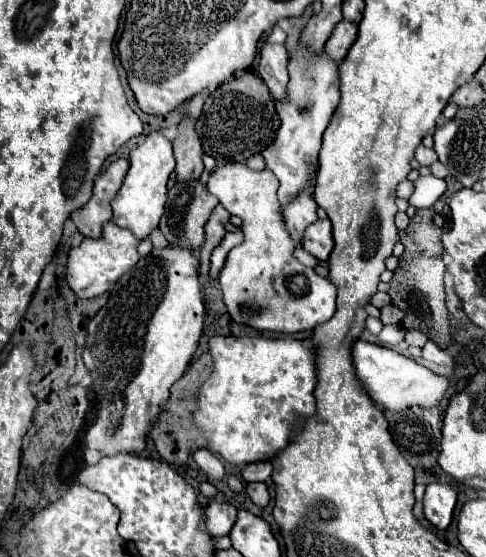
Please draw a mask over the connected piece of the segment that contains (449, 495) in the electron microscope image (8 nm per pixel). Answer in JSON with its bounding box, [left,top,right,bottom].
[423,482,457,530]

